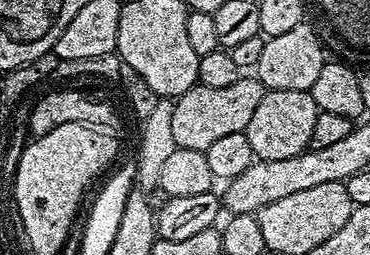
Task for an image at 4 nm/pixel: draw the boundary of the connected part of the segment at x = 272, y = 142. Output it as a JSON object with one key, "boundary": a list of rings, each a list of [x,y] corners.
{"boundary":[[[266,91],[263,102],[259,102],[259,110],[255,110],[255,118],[251,118],[244,130],[254,157],[257,160],[282,160],[306,151],[313,141],[318,115],[319,109],[312,91]]]}

